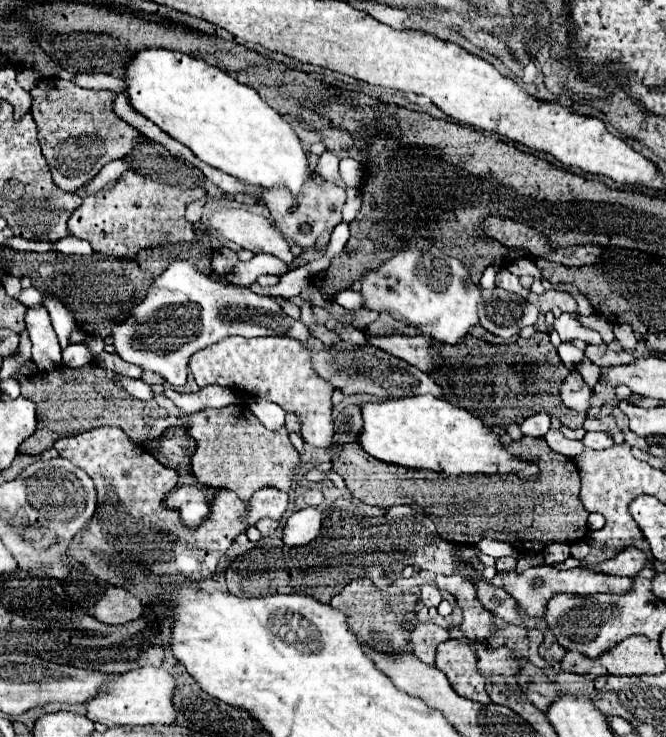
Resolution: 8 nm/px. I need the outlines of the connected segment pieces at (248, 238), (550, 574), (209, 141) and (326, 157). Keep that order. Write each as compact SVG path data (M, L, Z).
M219 209L211 215L209 223L223 239L233 241L243 249L275 255L285 263L291 263L295 259L289 251L287 239L275 229L269 219L257 213L245 209Z
M541 565L541 567L529 567L523 573L517 571L509 571L509 573L497 573L493 579L485 579L491 585L497 585L501 589L505 589L525 611L525 615L529 617L537 617L541 619L545 615L547 609L547 601L557 595L557 593L573 593L573 595L593 595L593 593L617 593L623 595L625 591L629 591L629 585L633 583L633 579L625 579L625 577L605 577L603 573L589 573L581 567L577 569L557 569L551 565Z
M143 47L123 69L123 81L129 103L137 113L153 121L159 129L169 133L179 143L187 145L201 161L209 163L211 167L259 187L285 183L293 195L299 195L303 181L307 179L307 175L311 175L307 167L307 153L303 151L301 141L291 125L273 107L269 107L255 89L239 83L223 69L181 51Z
M327 149L323 155L321 155L321 161L319 161L319 167L317 167L317 175L321 175L325 181L329 183L335 183L335 177L339 173L337 169L337 163L339 163L339 157Z

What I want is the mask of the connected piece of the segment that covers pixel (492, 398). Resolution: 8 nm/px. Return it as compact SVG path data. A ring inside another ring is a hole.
M535 333L531 339L519 337L511 345L491 345L483 339L467 335L455 345L433 341L433 349L441 355L441 361L429 375L443 389L443 399L467 409L475 417L481 417L481 421L485 419L489 427L499 427L513 421L523 423L527 417L537 413L549 413L571 429L583 427L585 415L567 409L559 401L559 387L567 375L567 367L561 363L549 335ZM527 361L537 367L533 375L521 377L511 369L511 363Z

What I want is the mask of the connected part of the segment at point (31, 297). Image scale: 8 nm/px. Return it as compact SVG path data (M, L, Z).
M29 287L29 289L21 289L21 293L19 293L17 299L19 299L25 307L33 307L33 305L41 305L41 303L43 303L41 293L39 293L37 289L33 289L33 287Z

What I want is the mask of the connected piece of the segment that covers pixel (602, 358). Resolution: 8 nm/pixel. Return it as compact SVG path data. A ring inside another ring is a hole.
M587 345L587 357L599 367L611 365L629 365L633 363L633 355L625 349L611 349L609 345Z

